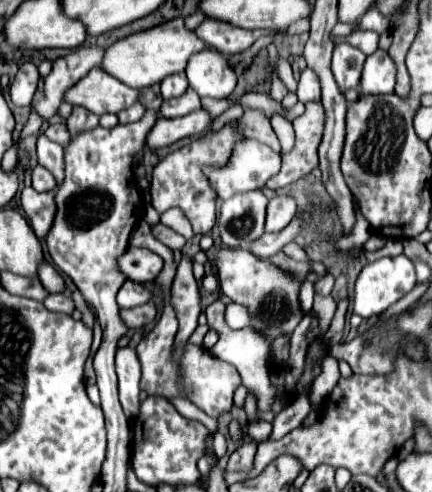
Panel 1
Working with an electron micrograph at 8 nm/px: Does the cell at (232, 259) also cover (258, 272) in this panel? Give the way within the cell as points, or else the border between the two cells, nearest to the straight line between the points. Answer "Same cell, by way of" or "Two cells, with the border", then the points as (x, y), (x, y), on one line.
Same cell, by way of (258, 278)

